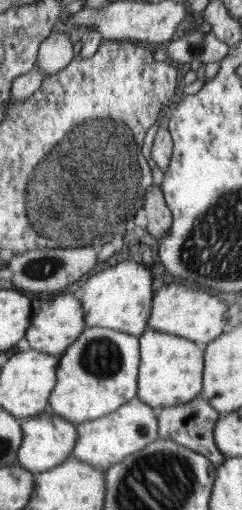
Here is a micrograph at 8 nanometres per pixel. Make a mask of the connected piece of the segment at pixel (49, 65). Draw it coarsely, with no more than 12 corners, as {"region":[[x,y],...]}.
{"region":[[58,27],[40,43],[36,67],[49,75],[75,59]]}

